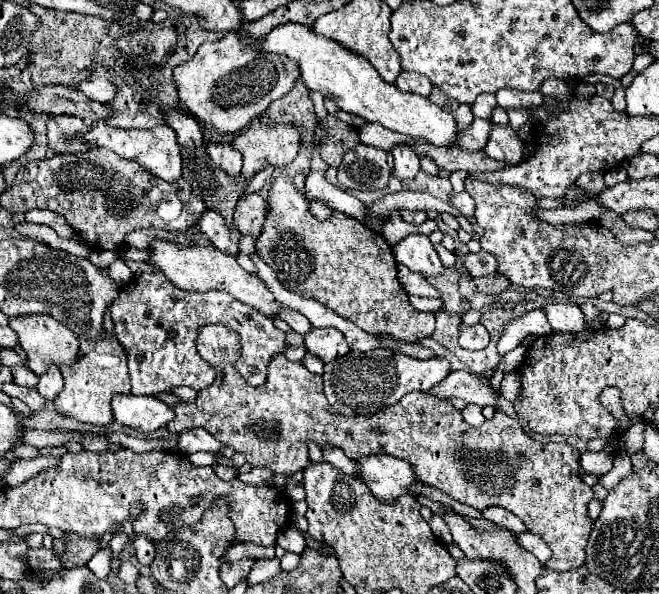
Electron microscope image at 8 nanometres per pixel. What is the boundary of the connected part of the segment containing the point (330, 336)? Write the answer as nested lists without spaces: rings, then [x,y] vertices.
[[[313,328],[303,336],[305,350],[323,362],[331,362],[349,352],[345,336],[337,328]]]

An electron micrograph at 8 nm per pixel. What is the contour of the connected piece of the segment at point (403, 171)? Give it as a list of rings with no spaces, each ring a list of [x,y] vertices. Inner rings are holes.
[[[397,144],[393,150],[393,158],[395,158],[395,166],[393,166],[393,176],[399,180],[413,180],[419,174],[419,158],[415,156],[415,152],[403,144]]]

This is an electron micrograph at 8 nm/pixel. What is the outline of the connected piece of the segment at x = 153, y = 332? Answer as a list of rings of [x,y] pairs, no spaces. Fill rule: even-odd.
[[[145,272],[145,274],[135,276],[127,286],[121,288],[117,300],[111,306],[111,314],[113,314],[117,340],[121,342],[121,346],[127,352],[129,374],[131,374],[131,384],[133,384],[131,392],[141,394],[141,396],[153,394],[153,392],[171,392],[171,388],[175,388],[175,386],[189,386],[193,390],[203,390],[211,384],[213,370],[211,370],[211,366],[207,366],[205,360],[201,360],[201,356],[197,354],[197,348],[195,348],[195,338],[203,324],[223,324],[227,328],[233,328],[235,332],[239,332],[241,344],[243,344],[243,356],[237,360],[237,368],[251,386],[261,386],[265,382],[269,360],[277,352],[283,352],[283,346],[285,346],[285,332],[277,330],[269,316],[257,312],[255,308],[251,308],[247,304],[233,300],[225,292],[209,290],[209,292],[201,294],[201,292],[185,292],[181,288],[175,288],[173,284],[169,284],[169,280],[165,280],[163,272],[153,272],[153,274]]]

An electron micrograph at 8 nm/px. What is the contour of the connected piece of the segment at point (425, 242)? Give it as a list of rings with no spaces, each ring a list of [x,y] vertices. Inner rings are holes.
[[[409,234],[393,246],[393,254],[399,264],[405,264],[411,272],[419,272],[423,278],[433,278],[445,270],[429,236],[423,234]]]

